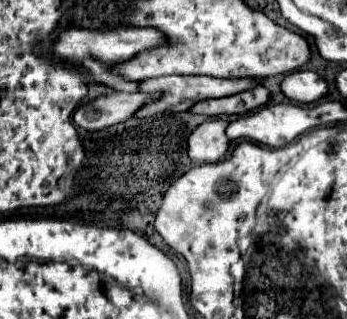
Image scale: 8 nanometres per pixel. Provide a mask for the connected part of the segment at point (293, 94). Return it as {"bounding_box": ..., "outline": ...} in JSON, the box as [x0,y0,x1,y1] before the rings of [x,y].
{"bounding_box":[280,71,326,103],"outline":[[[294,71],[282,79],[280,91],[294,103],[312,103],[326,93],[326,81],[314,71]]]}

